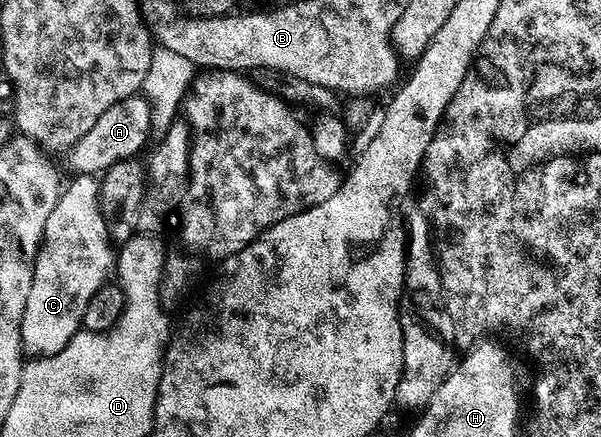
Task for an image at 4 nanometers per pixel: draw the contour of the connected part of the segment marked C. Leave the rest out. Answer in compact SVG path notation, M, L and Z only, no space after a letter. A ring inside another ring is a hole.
M76 174L72 178L69 184L67 181L63 185L58 206L54 206L50 218L42 222L44 241L40 244L40 253L36 260L31 263L30 294L26 298L26 310L22 314L22 342L25 353L32 358L49 356L62 350L66 342L70 342L70 338L74 338L74 334L81 331L90 298L94 298L94 294L98 294L98 290L109 283L117 262L114 241L108 235L108 222L100 203L101 181L95 175Z

